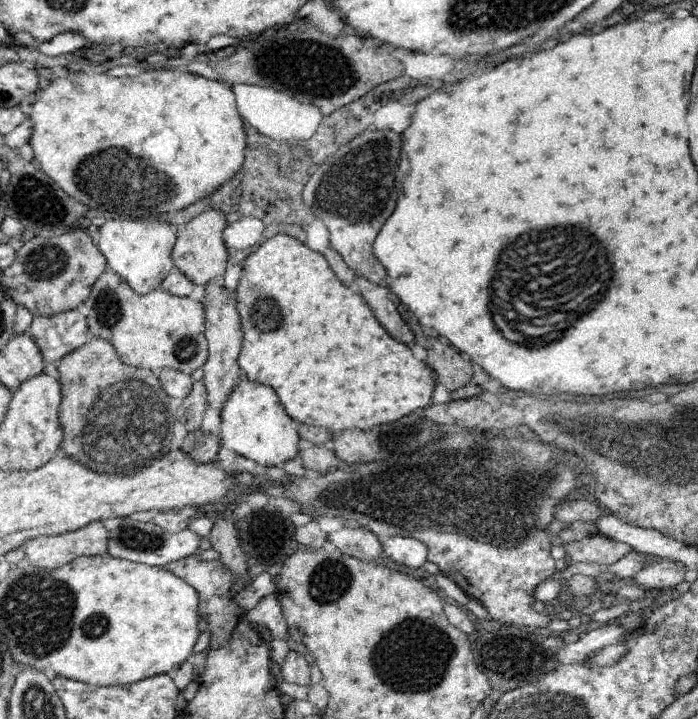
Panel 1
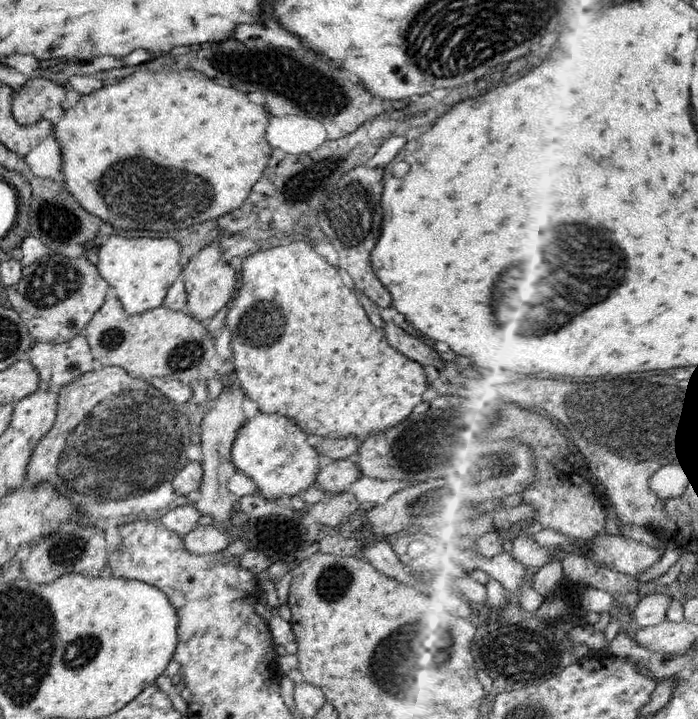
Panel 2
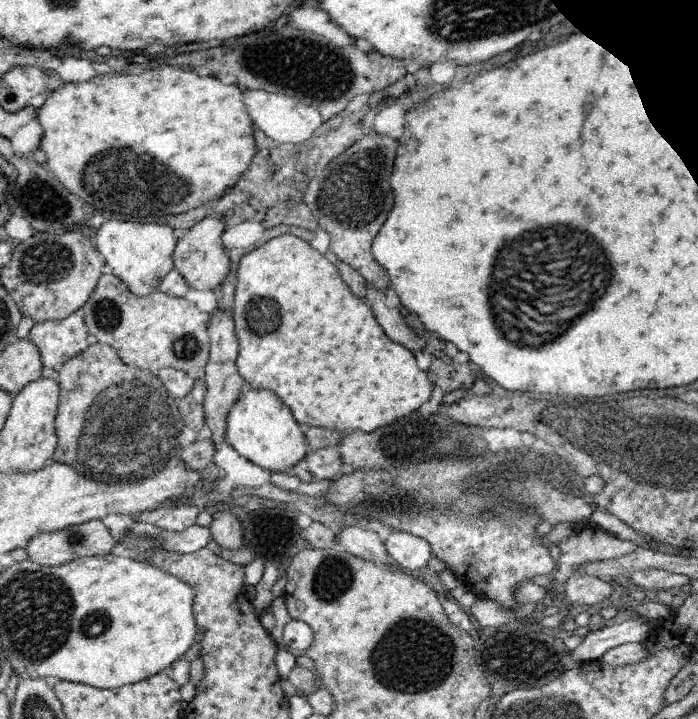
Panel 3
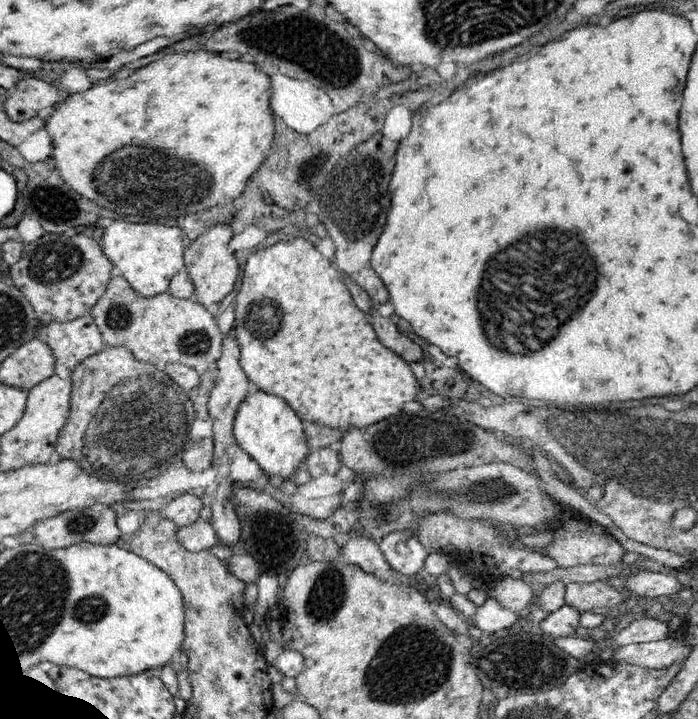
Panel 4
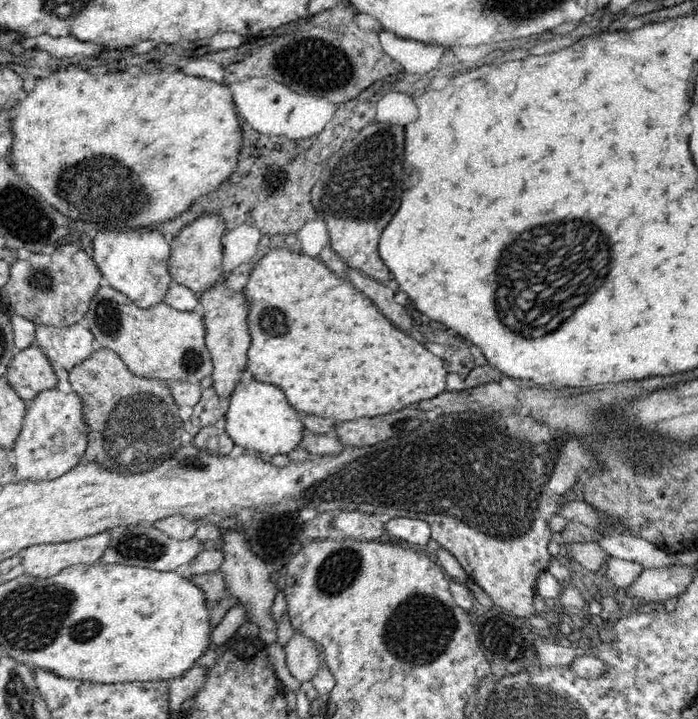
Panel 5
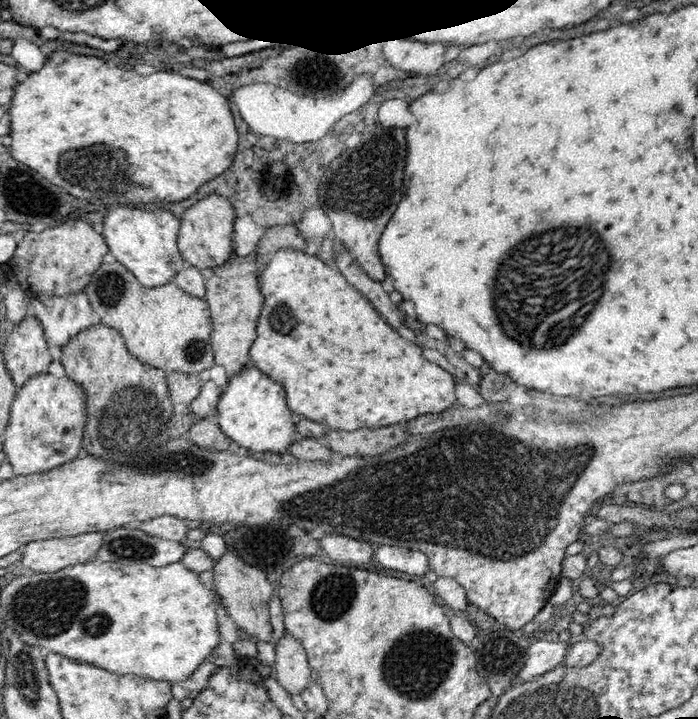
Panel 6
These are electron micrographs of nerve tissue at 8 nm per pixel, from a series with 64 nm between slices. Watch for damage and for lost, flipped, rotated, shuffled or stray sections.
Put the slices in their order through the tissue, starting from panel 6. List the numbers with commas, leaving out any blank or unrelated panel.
6, 5, 1, 3, 4, 2

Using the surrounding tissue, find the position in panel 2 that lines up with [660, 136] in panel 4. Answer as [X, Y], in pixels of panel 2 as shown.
[672, 124]

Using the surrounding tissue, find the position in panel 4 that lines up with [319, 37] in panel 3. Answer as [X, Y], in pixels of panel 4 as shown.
[331, 20]

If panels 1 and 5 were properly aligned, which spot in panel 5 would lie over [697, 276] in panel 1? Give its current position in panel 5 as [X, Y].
[693, 267]

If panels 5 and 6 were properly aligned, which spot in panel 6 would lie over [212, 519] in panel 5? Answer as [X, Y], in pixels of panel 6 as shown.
[207, 519]

